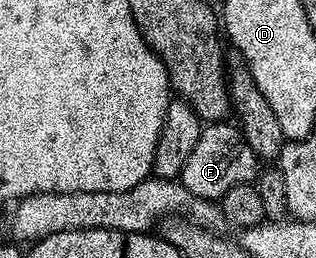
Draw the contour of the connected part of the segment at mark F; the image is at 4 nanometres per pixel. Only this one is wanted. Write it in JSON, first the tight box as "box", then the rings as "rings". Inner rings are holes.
{"box":[179,123,259,203],"rings":[[[209,123],[202,128],[199,143],[195,143],[195,151],[191,151],[187,158],[179,180],[193,197],[217,203],[227,191],[231,191],[231,187],[250,184],[258,172],[259,158],[245,142],[240,128],[233,123]]]}

